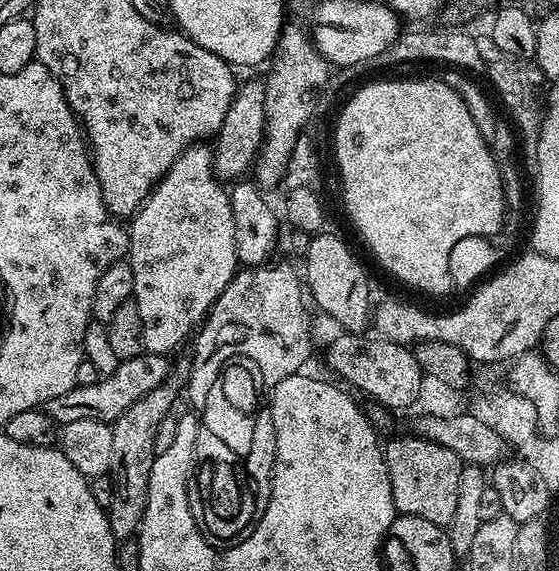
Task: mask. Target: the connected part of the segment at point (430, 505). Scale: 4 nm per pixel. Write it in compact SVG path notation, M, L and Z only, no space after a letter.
M418 435L411 437L395 437L385 445L385 460L389 471L389 483L393 487L393 503L399 513L405 515L421 515L421 519L429 519L429 523L437 523L444 527L451 524L453 511L457 508L457 489L461 480L461 471L465 464L449 447L441 447L441 443L433 443Z

